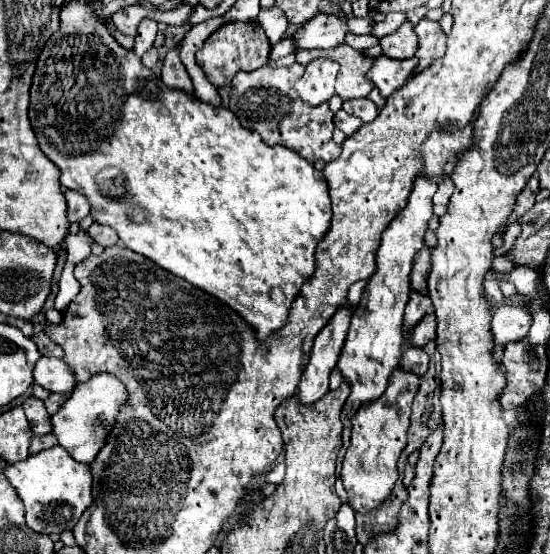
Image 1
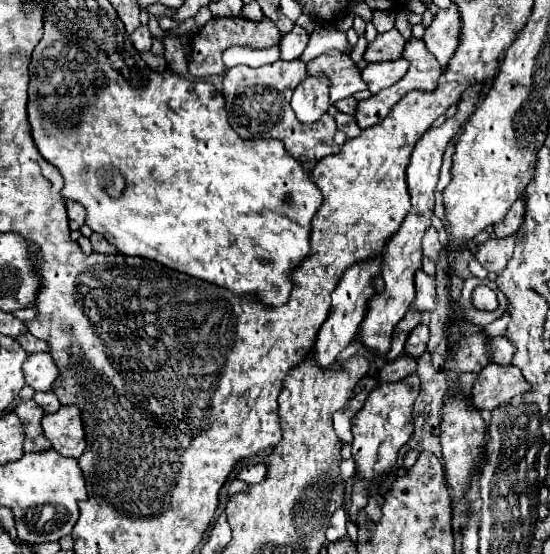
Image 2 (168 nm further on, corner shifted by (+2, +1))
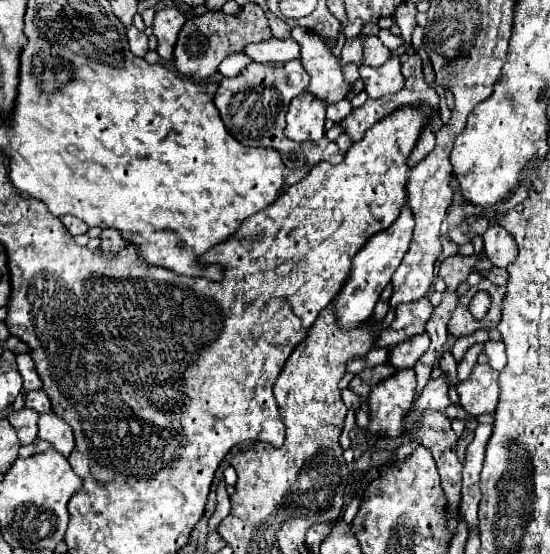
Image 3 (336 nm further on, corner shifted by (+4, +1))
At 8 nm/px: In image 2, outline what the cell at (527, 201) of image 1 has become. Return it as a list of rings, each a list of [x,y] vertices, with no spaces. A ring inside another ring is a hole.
[[[518,199],[510,211],[506,213],[506,217],[494,225],[494,233],[496,237],[508,237],[514,235],[520,229],[520,223],[524,221],[524,199]]]

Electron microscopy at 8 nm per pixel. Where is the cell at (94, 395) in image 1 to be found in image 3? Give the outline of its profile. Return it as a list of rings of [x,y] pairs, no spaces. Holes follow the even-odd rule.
[[[54,413],[40,415],[40,419],[38,419],[38,437],[52,443],[52,447],[58,449],[64,457],[68,457],[70,451],[74,449],[74,433],[72,433],[70,425],[66,425]]]

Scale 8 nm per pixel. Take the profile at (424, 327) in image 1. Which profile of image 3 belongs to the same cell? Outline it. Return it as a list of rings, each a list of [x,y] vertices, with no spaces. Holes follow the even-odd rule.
[[[426,333],[414,337],[414,339],[408,339],[406,343],[398,343],[396,347],[390,349],[388,365],[396,371],[406,369],[406,367],[414,367],[414,363],[422,357],[422,353],[428,349],[428,345],[430,345],[430,339]]]

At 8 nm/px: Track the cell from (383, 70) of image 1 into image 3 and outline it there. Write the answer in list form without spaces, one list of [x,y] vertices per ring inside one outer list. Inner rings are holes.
[[[396,57],[388,59],[382,67],[360,65],[360,75],[364,81],[364,91],[370,99],[380,99],[382,95],[398,93],[402,89],[404,77],[400,73],[400,63]]]

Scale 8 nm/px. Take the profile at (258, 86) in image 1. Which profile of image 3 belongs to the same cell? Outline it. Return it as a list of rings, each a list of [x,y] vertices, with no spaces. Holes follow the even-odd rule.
[[[298,59],[286,61],[286,63],[270,63],[270,65],[260,65],[260,63],[250,63],[242,69],[238,77],[232,79],[222,79],[220,89],[214,93],[214,105],[220,111],[220,117],[228,129],[228,133],[240,141],[242,145],[248,147],[272,147],[280,151],[282,161],[288,169],[300,169],[304,161],[308,161],[308,153],[316,153],[316,161],[328,161],[328,163],[340,163],[344,155],[336,147],[336,143],[328,141],[326,137],[318,143],[296,143],[284,137],[284,127],[286,127],[286,107],[290,105],[290,99],[298,95],[296,87],[306,87],[308,85],[308,75],[302,69],[302,63]]]

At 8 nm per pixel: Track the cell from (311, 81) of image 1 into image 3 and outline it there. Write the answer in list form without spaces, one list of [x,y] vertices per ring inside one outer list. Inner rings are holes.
[[[310,93],[292,99],[286,113],[284,135],[292,141],[320,141],[324,137],[326,103]]]

